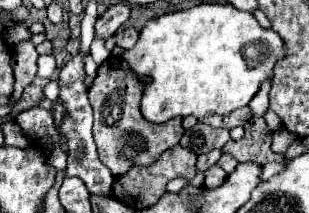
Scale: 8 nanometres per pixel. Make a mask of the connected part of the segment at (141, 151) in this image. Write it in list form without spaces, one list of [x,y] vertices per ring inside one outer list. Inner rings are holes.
[[[110,56],[100,68],[98,76],[94,78],[88,98],[94,110],[94,142],[98,146],[98,158],[112,170],[114,176],[122,176],[128,172],[130,166],[142,164],[148,166],[160,158],[160,154],[172,146],[176,146],[184,134],[182,118],[172,118],[164,124],[152,124],[142,118],[140,114],[140,98],[142,98],[142,84],[136,82],[134,72],[128,68],[122,58]]]

